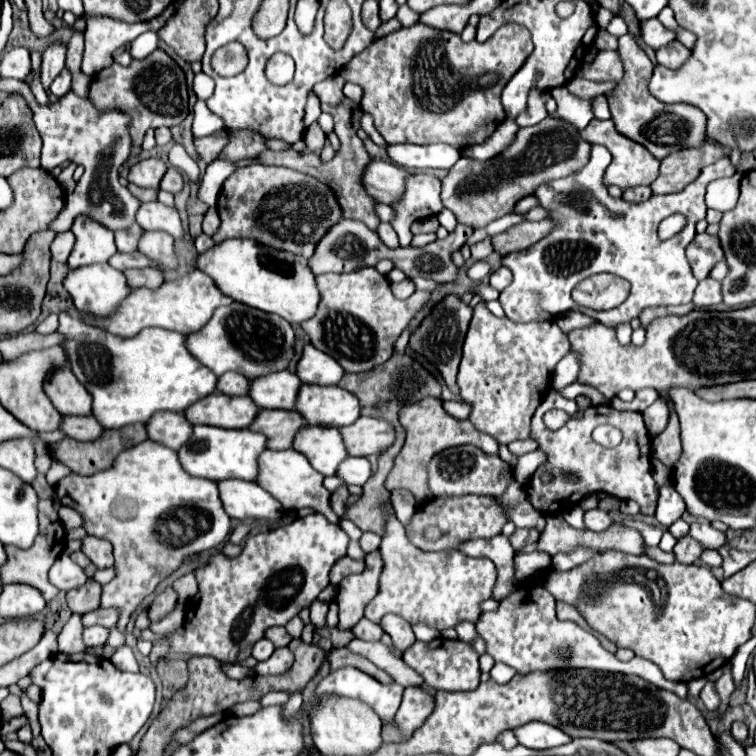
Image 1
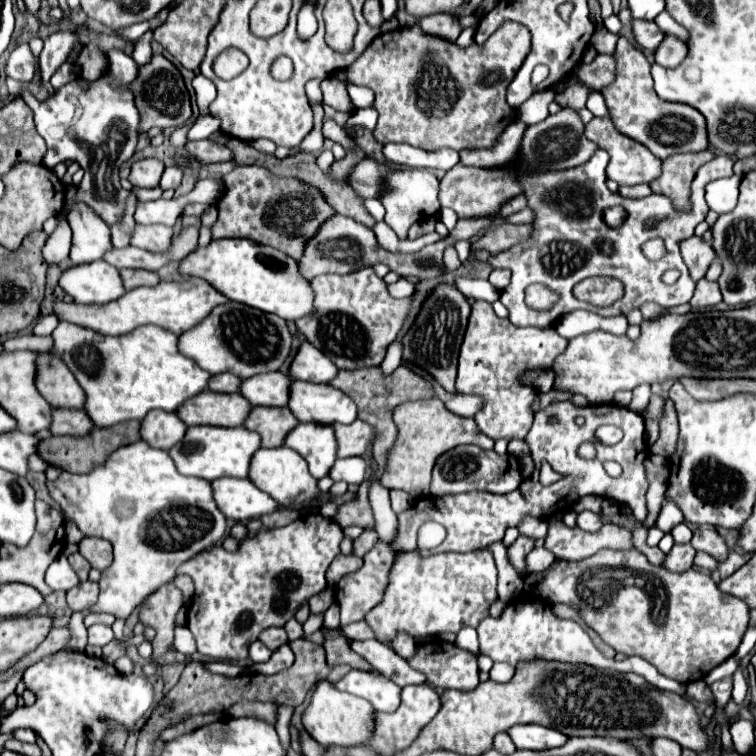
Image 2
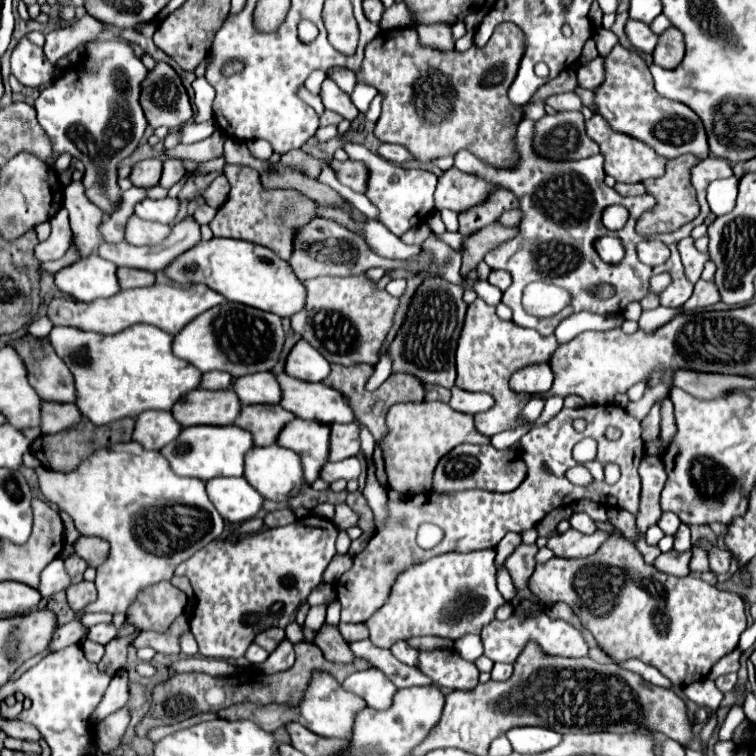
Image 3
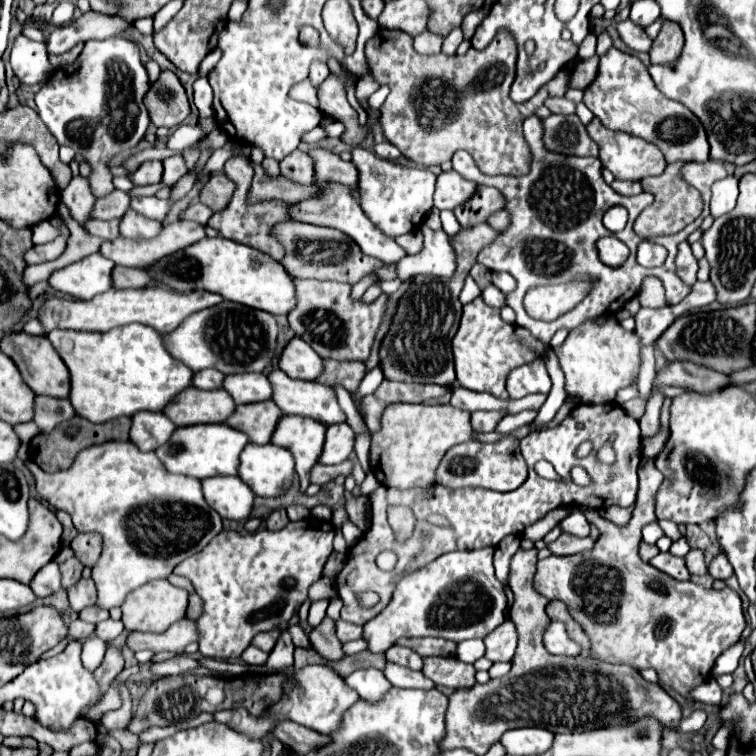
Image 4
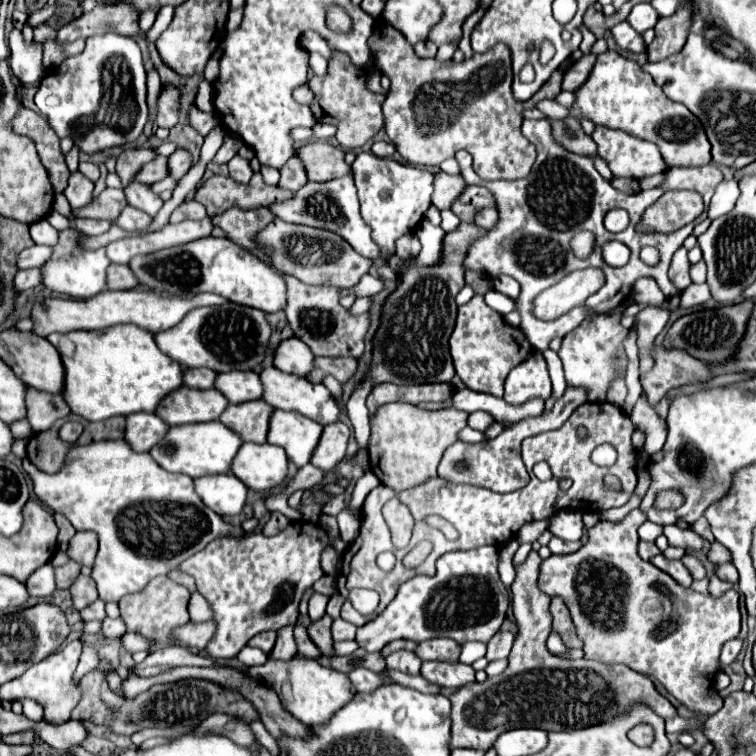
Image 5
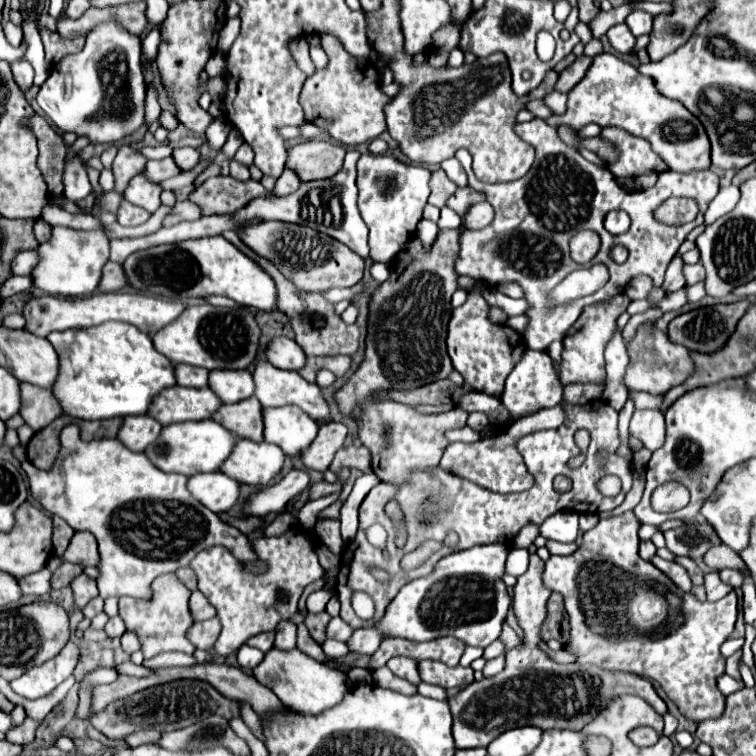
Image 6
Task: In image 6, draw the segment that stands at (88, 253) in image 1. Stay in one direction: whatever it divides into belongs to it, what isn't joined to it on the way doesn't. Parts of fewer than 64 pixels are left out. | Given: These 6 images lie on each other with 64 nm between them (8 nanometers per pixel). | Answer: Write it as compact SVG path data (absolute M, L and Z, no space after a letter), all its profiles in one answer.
M76 156L72 162L66 162L64 170L64 196L72 202L84 200L92 192L82 160Z

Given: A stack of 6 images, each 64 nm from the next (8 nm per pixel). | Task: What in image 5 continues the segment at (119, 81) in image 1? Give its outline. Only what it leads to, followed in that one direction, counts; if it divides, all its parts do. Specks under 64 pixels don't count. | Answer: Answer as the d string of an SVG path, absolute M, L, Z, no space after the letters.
M166 84L156 102L156 124L160 128L172 128L180 116L180 88L174 84Z

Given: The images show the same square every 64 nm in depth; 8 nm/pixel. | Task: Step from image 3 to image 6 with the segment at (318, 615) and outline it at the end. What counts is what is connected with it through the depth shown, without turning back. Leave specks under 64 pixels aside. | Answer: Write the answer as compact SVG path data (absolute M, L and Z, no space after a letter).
M320 590L320 592L310 594L310 596L308 596L308 612L310 612L310 614L320 614L320 612L324 612L324 608L326 608L326 604L328 604L328 600L330 600L332 594L334 594L334 592L328 592L328 590Z

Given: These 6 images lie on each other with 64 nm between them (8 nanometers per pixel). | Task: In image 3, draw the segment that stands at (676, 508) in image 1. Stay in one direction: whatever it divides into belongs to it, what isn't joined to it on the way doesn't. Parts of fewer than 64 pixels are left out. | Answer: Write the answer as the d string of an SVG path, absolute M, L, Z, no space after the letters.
M664 512L660 522L658 522L658 526L666 534L676 534L676 530L678 530L678 516L674 512Z

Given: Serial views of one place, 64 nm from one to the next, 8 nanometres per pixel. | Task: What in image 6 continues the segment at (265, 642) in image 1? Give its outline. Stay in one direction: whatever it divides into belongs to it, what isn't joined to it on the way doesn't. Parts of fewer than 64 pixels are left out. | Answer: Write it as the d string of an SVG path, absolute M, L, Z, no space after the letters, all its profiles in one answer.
M242 646L238 650L238 664L242 668L256 668L260 662L264 660L264 652L260 652L258 648L252 648L252 646Z

